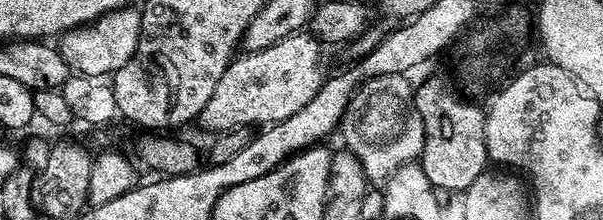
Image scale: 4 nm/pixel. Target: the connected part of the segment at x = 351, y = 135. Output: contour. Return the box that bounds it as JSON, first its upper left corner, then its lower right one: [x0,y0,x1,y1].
[338,75,424,184]

